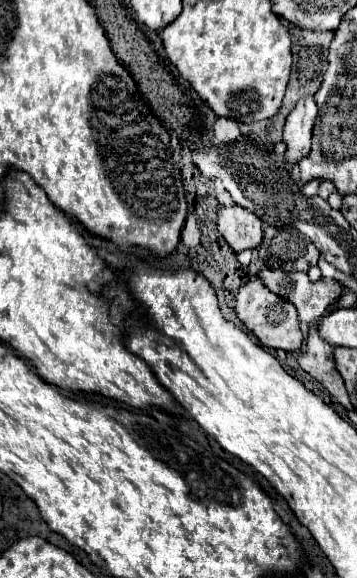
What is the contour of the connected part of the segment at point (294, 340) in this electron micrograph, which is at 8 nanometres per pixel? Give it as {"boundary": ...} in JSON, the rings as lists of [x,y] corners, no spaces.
{"boundary":[[[250,278],[244,286],[240,286],[236,294],[234,312],[240,318],[240,322],[250,332],[254,332],[254,336],[262,342],[262,346],[284,350],[284,352],[298,352],[302,348],[302,330],[300,330],[296,308],[284,298],[278,298],[276,294],[272,294],[266,286],[262,286],[258,278]]]}

